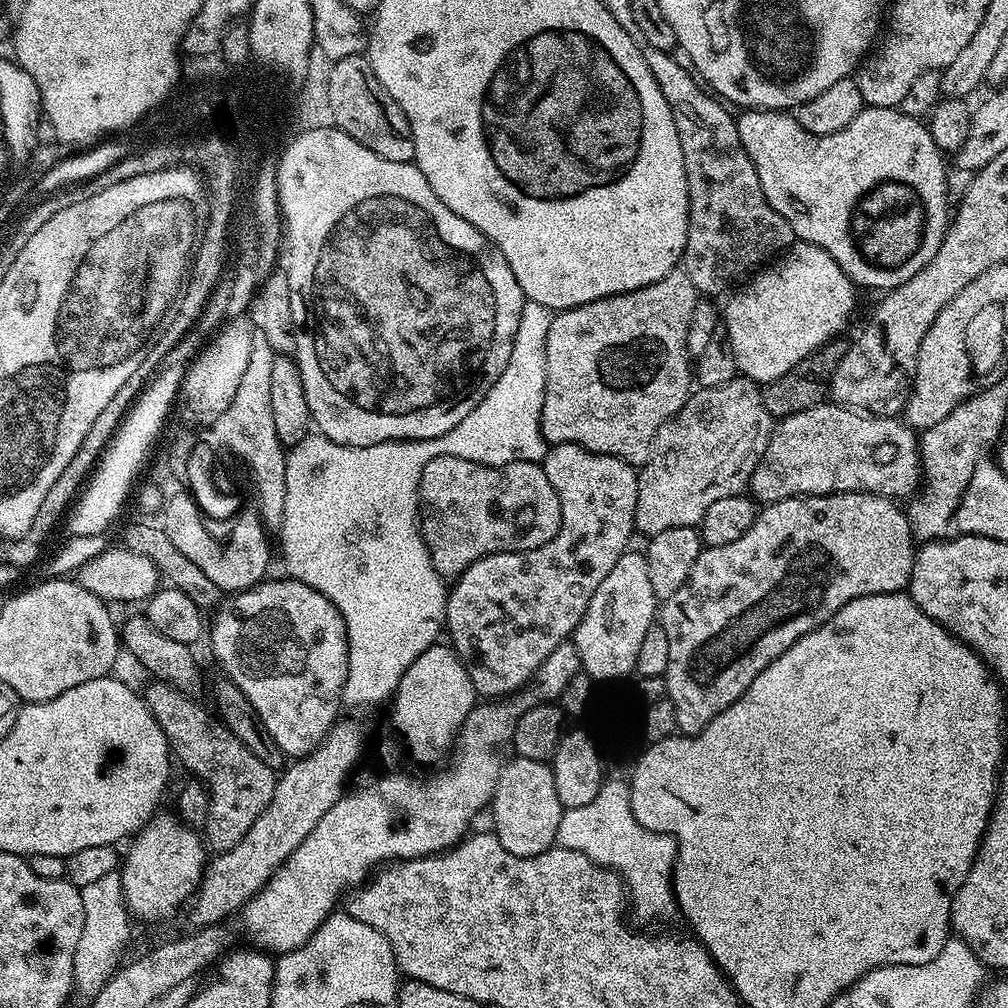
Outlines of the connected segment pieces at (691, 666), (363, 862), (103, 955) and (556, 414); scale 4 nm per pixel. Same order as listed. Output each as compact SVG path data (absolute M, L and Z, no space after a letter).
M831 492L825 496L786 498L763 505L757 511L750 530L746 530L742 538L730 542L730 546L705 547L698 554L698 562L694 562L694 570L690 570L688 581L677 592L670 594L670 598L663 601L658 608L658 623L662 626L662 630L666 630L666 639L670 641L670 662L666 665L663 675L666 698L674 706L676 726L683 735L696 736L706 726L710 726L710 722L714 722L714 718L718 718L722 710L726 710L734 702L738 702L742 694L746 694L750 682L754 682L754 678L758 678L758 674L762 674L762 670L766 670L766 666L770 666L774 658L786 654L786 650L790 650L790 646L794 646L798 638L810 634L818 626L834 618L834 614L842 610L846 602L854 602L854 598L870 594L890 594L904 592L907 589L914 570L918 544L910 530L905 509L901 505L899 508L896 504L899 503L893 502L887 496L875 496L869 492Z
M571 639L563 640L555 650L542 662L531 684L520 689L518 694L507 698L496 698L491 702L477 703L476 707L464 720L460 734L454 745L451 757L452 769L445 776L432 780L429 784L419 784L408 776L384 776L376 780L372 788L360 788L357 792L341 796L334 806L322 818L318 818L318 826L306 834L302 846L282 862L280 869L272 875L240 909L238 921L244 927L251 943L257 949L269 954L283 954L298 950L322 926L327 916L337 911L336 904L345 894L361 887L381 866L397 860L413 860L419 856L435 856L438 852L446 852L456 847L473 827L472 819L480 811L487 809L496 793L496 783L500 772L509 760L513 759L514 730L520 721L520 715L539 704L559 701L562 690L570 686L570 678L581 675L582 669L578 650Z
M119 871L98 878L93 884L80 889L82 894L83 914L85 921L81 937L78 938L77 949L74 952L74 990L83 999L89 1000L96 996L105 981L109 979L128 942L130 936L130 913L124 900L121 876Z
M673 270L666 278L658 278L650 286L642 286L633 292L623 292L617 296L598 298L594 302L586 302L577 308L566 308L557 311L550 322L550 334L546 334L546 390L540 415L540 429L549 445L577 444L591 452L610 454L614 458L622 458L633 466L643 466L650 458L650 450L658 430L671 416L676 416L678 410L688 401L694 388L694 368L690 363L686 334L690 330L690 314L694 314L694 306L698 293L694 282L682 270Z

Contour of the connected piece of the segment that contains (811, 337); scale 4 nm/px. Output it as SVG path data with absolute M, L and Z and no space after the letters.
M795 241L744 283L729 295L722 318L737 371L759 384L777 380L802 358L835 339L854 306L855 284L830 254L804 241Z

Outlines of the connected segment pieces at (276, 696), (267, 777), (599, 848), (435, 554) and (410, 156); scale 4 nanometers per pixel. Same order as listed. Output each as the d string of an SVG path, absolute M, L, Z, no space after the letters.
M265 578L259 584L254 585L253 588L229 595L215 609L214 615L216 617L213 618L212 624L210 620L210 632L212 628L212 652L216 655L217 662L224 667L223 675L227 679L233 680L238 686L238 690L242 690L242 694L246 694L250 706L254 706L254 710L258 714L258 718L262 718L266 730L270 730L270 738L284 752L285 757L303 758L309 756L324 741L326 734L341 715L340 708L342 709L346 674L348 673L348 635L346 634L346 622L342 618L342 614L334 606L334 602L330 602L330 598L326 598L318 590L306 586L306 582L291 578L283 578L284 580L272 579Z
M153 679L150 683L152 684L142 688L144 702L154 714L160 729L166 734L169 749L179 763L180 760L184 763L185 770L193 772L191 775L208 789L208 813L202 829L202 836L207 847L213 853L234 850L234 846L238 846L238 842L242 842L242 838L246 838L246 830L250 830L250 826L254 826L254 822L258 822L258 818L262 814L262 810L266 810L270 798L274 798L277 773L270 766L266 766L266 762L254 758L254 754L250 754L250 750L246 750L246 746L242 746L242 742L238 742L235 734L222 721L209 709L208 713L199 704L199 699L180 692L165 680Z
M605 779L604 784L598 790L598 798L586 806L574 806L565 808L562 814L562 822L558 826L556 844L561 848L578 850L586 854L596 864L604 868L611 868L620 875L624 881L627 899L630 901L630 912L640 920L664 920L671 912L677 911L675 899L672 894L672 873L676 867L676 840L667 832L655 832L646 830L634 818L630 798L628 797L629 781Z
M443 456L426 462L420 479L420 537L426 542L434 570L445 578L461 576L474 562L483 556L499 552L529 552L541 548L554 534L558 534L562 522L562 506L550 478L537 462L515 460L500 468L470 462L466 458Z
M361 54L342 58L330 69L330 108L334 110L335 127L350 134L366 150L374 150L382 158L390 158L390 162L415 161L414 138L410 130L410 122L406 114L402 114L402 106L390 98L386 86L378 82L378 74L370 66L367 55Z

